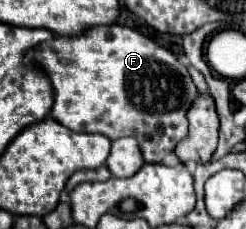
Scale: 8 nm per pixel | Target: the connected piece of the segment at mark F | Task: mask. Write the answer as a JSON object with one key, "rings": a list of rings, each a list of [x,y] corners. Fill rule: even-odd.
{"rings":[[[90,26],[71,38],[55,35],[32,48],[28,56],[32,62],[42,66],[42,70],[46,70],[44,74],[50,78],[54,90],[52,118],[72,132],[98,132],[110,140],[132,136],[138,140],[146,162],[162,162],[162,158],[188,134],[186,110],[198,96],[198,90],[186,66],[182,66],[170,50],[128,26]]]}

